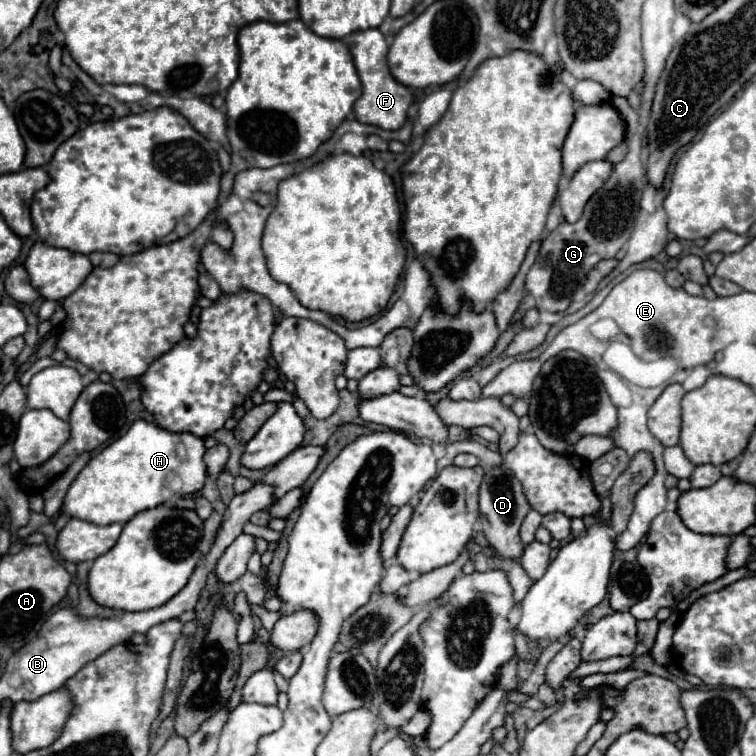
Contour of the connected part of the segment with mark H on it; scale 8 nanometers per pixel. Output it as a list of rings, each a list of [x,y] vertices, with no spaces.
[[[136,420],[124,436],[100,450],[70,484],[62,510],[92,524],[126,524],[136,512],[156,508],[172,496],[188,496],[206,482],[206,446],[190,432],[170,432],[148,420]]]

